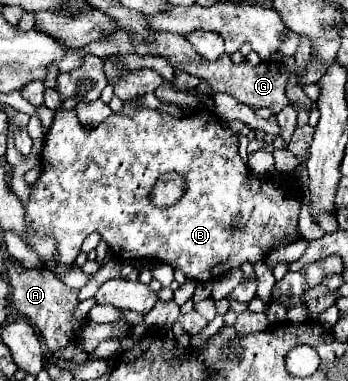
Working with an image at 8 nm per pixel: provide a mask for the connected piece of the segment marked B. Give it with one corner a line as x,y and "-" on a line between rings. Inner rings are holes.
138,98
134,100
128,100
124,102
124,110
120,114
110,114
102,124
98,124
96,128
88,128
88,126
82,126
78,124
78,114
76,110
56,110
56,116
54,116
54,122
46,134
46,142
44,142
44,148
42,148
42,174
38,178
38,182
32,186
32,192
30,192
30,198
28,202
24,204
24,210
26,210
26,224
28,224
28,234
30,236
50,236
56,240
58,248
56,248
56,254
54,254
54,260
58,264
72,264
76,260
76,256
80,254
80,246
84,242
84,238
92,232
98,232
104,242
112,248
112,252
120,258
120,260
132,260
132,262
138,262
138,260
148,260
148,258
154,258
154,260
162,260
174,268
180,268
188,280
198,280
198,282
208,282
212,278
218,278
234,268
240,268
242,262
258,262
262,260
268,250
274,250
276,246
286,246
288,244
288,238
294,236
298,238
298,212
300,212
300,198
298,196
292,196
288,188
280,186
280,184
274,184
274,182
264,182
264,180
258,180
254,178
254,174
248,170
248,164
242,162
240,154
238,154
238,142
236,142
236,132
232,132
230,128
222,126
218,122
216,116
212,116
210,112
196,112
192,116
186,116
186,118
176,118
176,116
170,116
166,112
158,112
158,110
148,110
148,108
142,108
-
164,172
178,172
182,176
186,176
188,180
188,190
186,194
182,196
180,202
176,202
174,206
170,208
156,208
152,202
150,202
150,192
152,192
152,186
154,182
164,174

